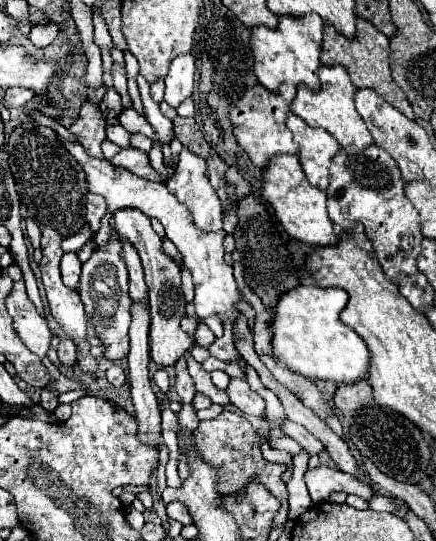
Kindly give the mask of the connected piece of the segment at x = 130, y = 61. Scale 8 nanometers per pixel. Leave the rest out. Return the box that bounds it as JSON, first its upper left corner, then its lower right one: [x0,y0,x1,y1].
[124,51,139,78]

